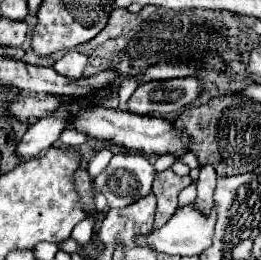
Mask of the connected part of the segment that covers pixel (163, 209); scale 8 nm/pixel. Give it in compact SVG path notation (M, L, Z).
M172 170L158 172L152 184L152 190L158 198L158 208L156 208L156 218L154 218L154 228L162 228L172 214L176 212L176 198L182 188L192 184L190 176L178 176Z

